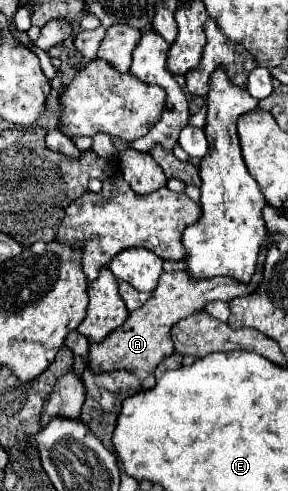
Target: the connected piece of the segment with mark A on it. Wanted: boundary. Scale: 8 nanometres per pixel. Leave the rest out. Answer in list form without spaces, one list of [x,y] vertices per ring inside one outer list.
[[[266,239],[266,245],[264,245],[264,249],[260,251],[260,257],[258,257],[258,271],[256,271],[256,285],[254,283],[250,283],[250,285],[244,285],[244,283],[238,283],[238,281],[234,281],[234,279],[230,279],[230,277],[212,277],[212,279],[190,279],[190,275],[184,271],[184,269],[178,269],[178,271],[174,271],[174,273],[162,273],[160,275],[160,281],[158,281],[158,287],[152,291],[152,297],[148,299],[148,303],[144,303],[140,309],[136,309],[136,311],[132,311],[130,315],[128,315],[128,319],[118,327],[118,329],[114,329],[104,341],[100,341],[100,343],[90,343],[90,351],[88,351],[88,367],[90,367],[90,371],[114,371],[114,369],[128,369],[128,371],[132,371],[132,373],[136,373],[136,377],[138,379],[146,379],[148,375],[152,375],[154,373],[154,369],[158,367],[158,363],[162,363],[166,357],[170,357],[172,353],[174,353],[174,347],[172,347],[172,341],[170,341],[170,329],[172,329],[172,325],[176,323],[176,321],[180,321],[180,319],[184,319],[184,317],[188,317],[188,315],[192,315],[194,311],[200,311],[208,301],[216,301],[216,299],[222,299],[222,301],[230,301],[230,299],[234,299],[234,297],[244,297],[244,295],[248,295],[248,293],[252,293],[256,287],[258,287],[258,283],[260,283],[260,279],[262,279],[262,265],[264,265],[264,257],[266,257],[266,249],[270,247],[270,243],[272,243],[272,239]]]

